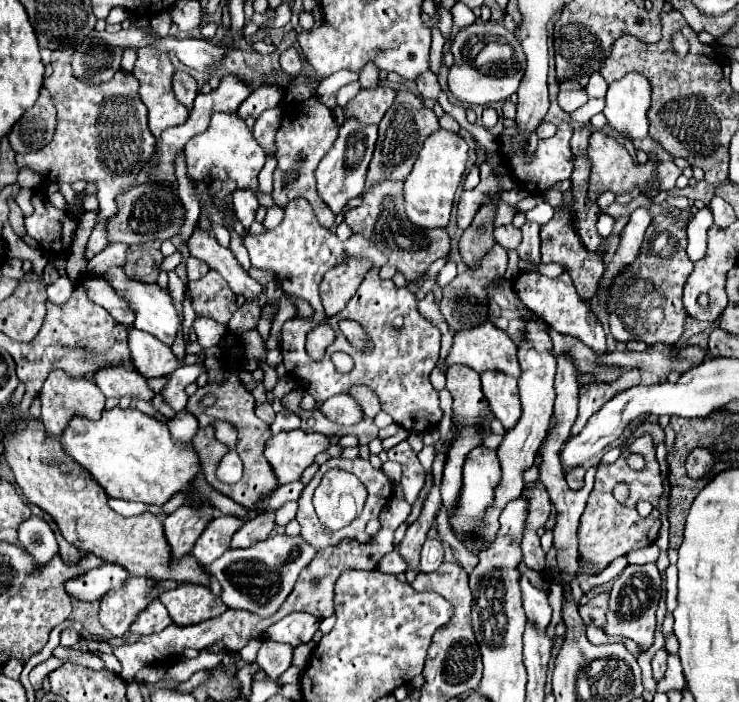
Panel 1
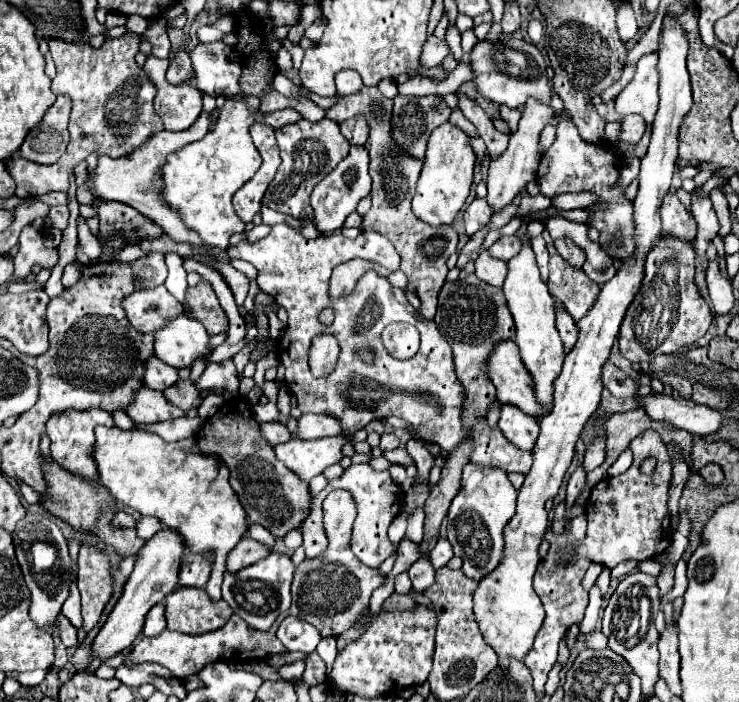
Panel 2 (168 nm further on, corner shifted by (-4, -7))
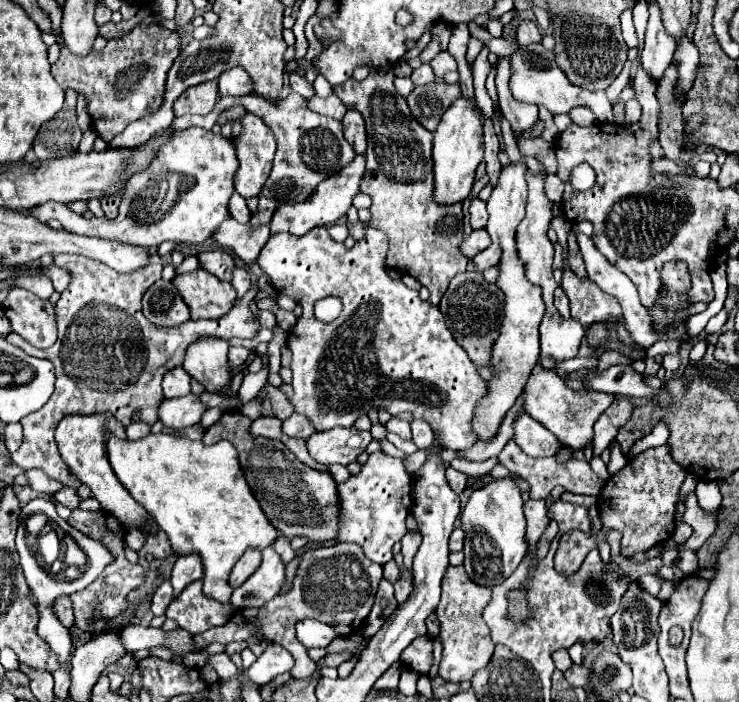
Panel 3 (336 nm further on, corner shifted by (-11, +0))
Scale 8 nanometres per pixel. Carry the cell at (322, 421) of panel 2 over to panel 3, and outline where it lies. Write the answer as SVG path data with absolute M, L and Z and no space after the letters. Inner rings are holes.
M292 413L288 419L284 419L282 429L284 429L284 433L288 437L296 437L296 439L308 439L314 433L314 429L308 423L308 419L298 415L298 413Z

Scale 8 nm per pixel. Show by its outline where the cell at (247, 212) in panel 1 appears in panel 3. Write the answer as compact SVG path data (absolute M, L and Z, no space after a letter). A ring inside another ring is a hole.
M242 115L240 119L236 119L232 123L232 143L236 149L236 157L238 157L238 171L234 177L234 187L236 191L244 197L256 197L264 185L264 181L268 179L268 173L272 169L272 159L276 153L276 139L274 133L268 129L268 125L264 125L264 121L256 115Z

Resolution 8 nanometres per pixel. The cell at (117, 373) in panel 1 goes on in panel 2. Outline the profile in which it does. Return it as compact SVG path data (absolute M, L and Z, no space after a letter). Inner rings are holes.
M145 386L133 394L131 402L125 406L125 414L129 414L129 418L137 424L151 424L185 416L185 412L171 406L161 392L153 392Z

